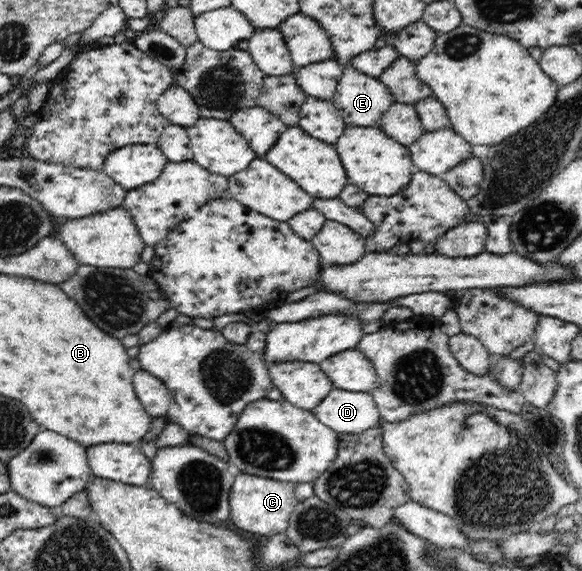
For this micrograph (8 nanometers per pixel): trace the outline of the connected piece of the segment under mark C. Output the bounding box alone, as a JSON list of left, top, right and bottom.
[229,472,298,536]

